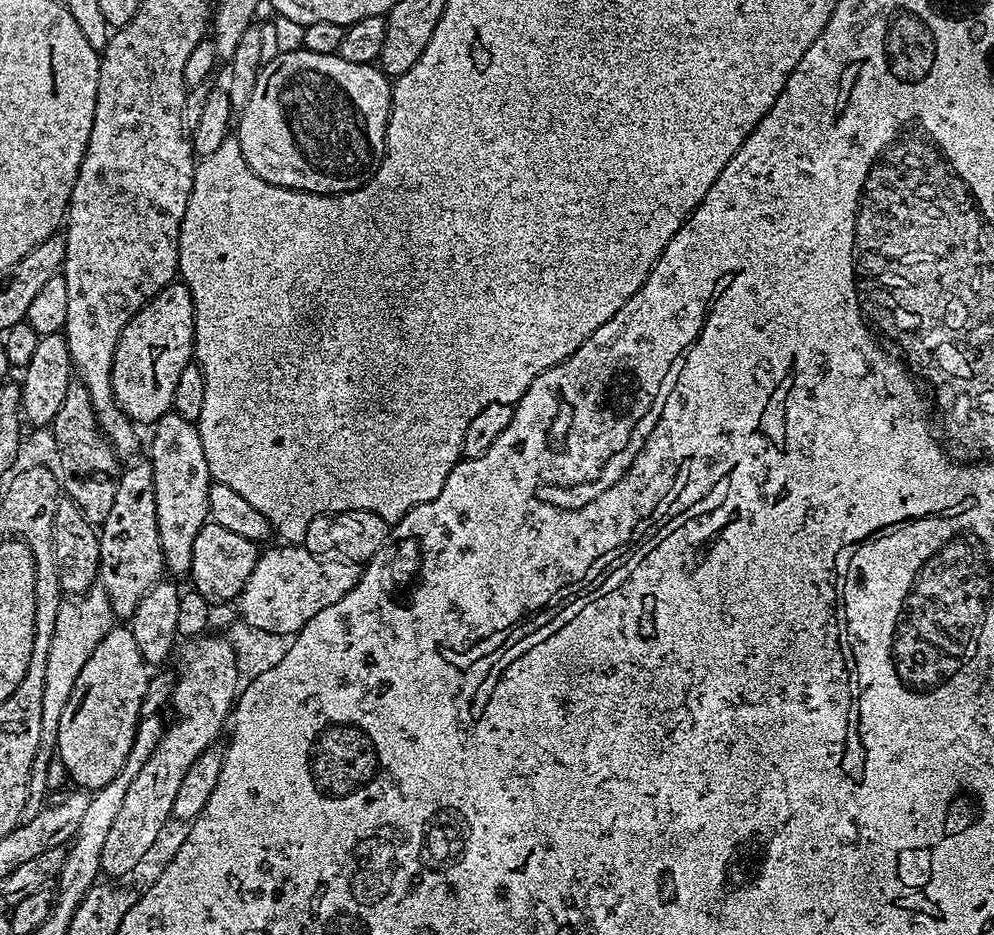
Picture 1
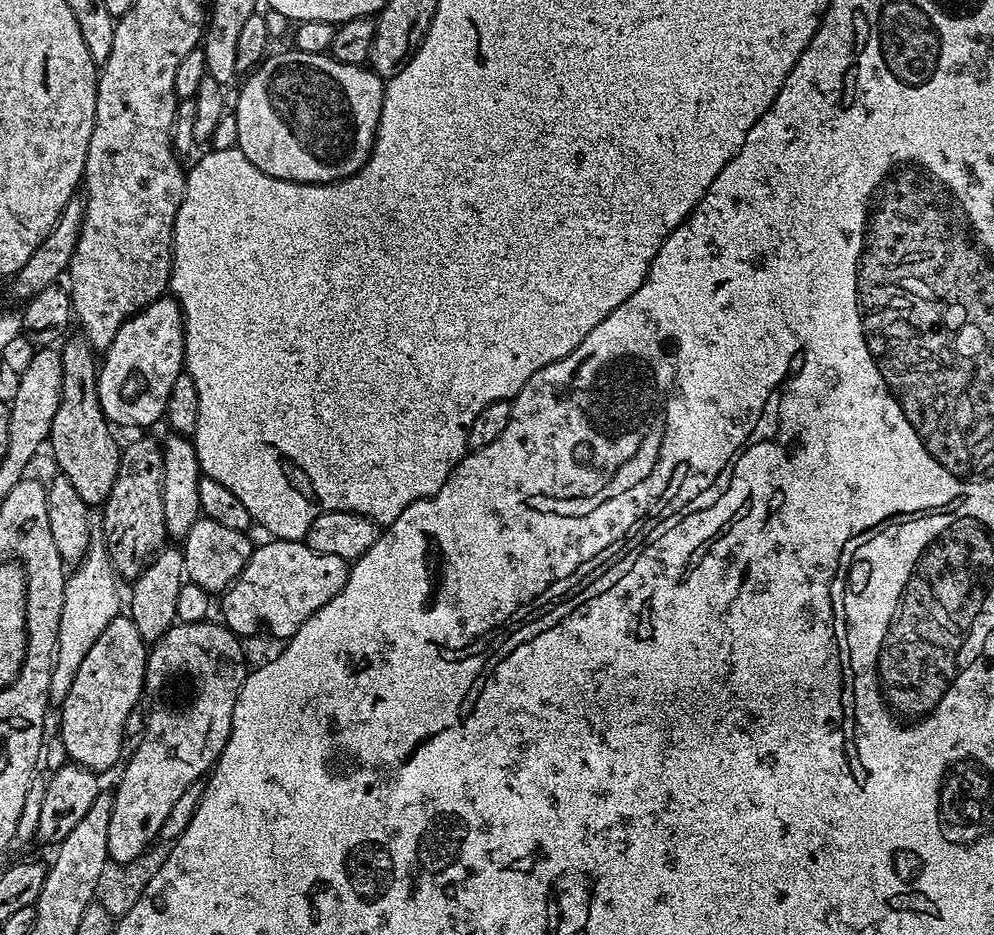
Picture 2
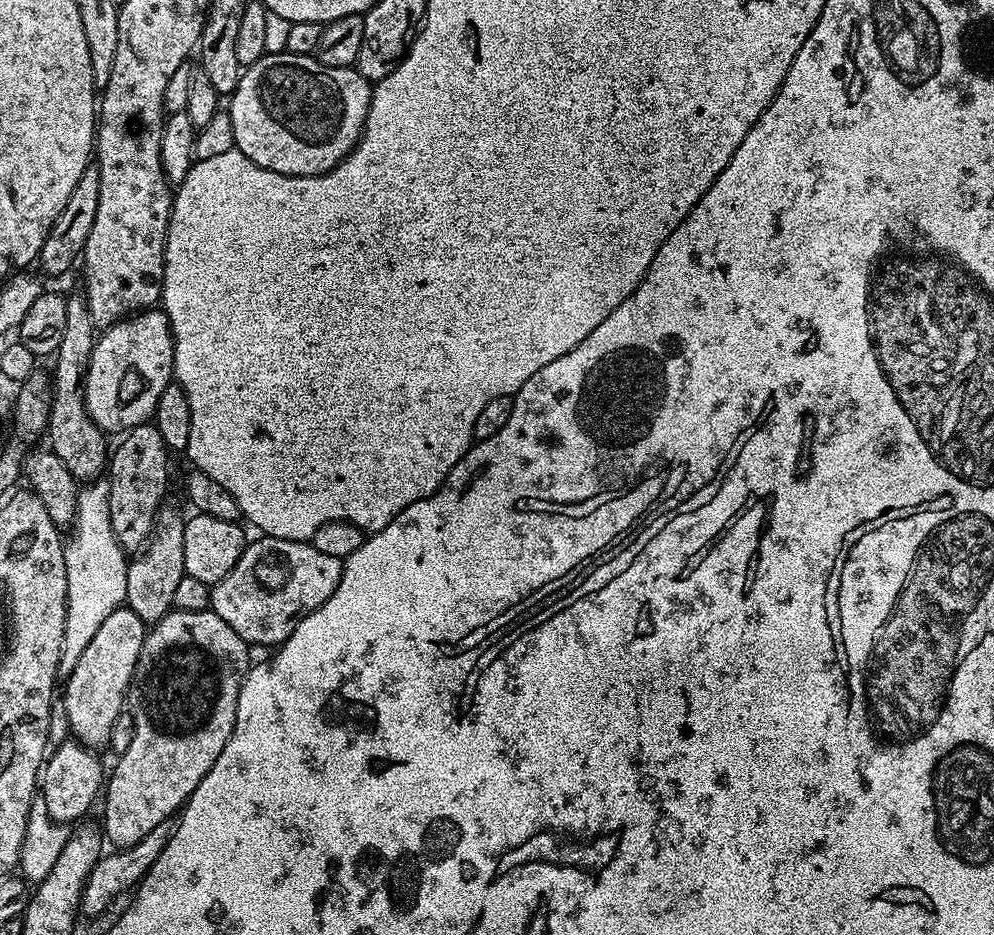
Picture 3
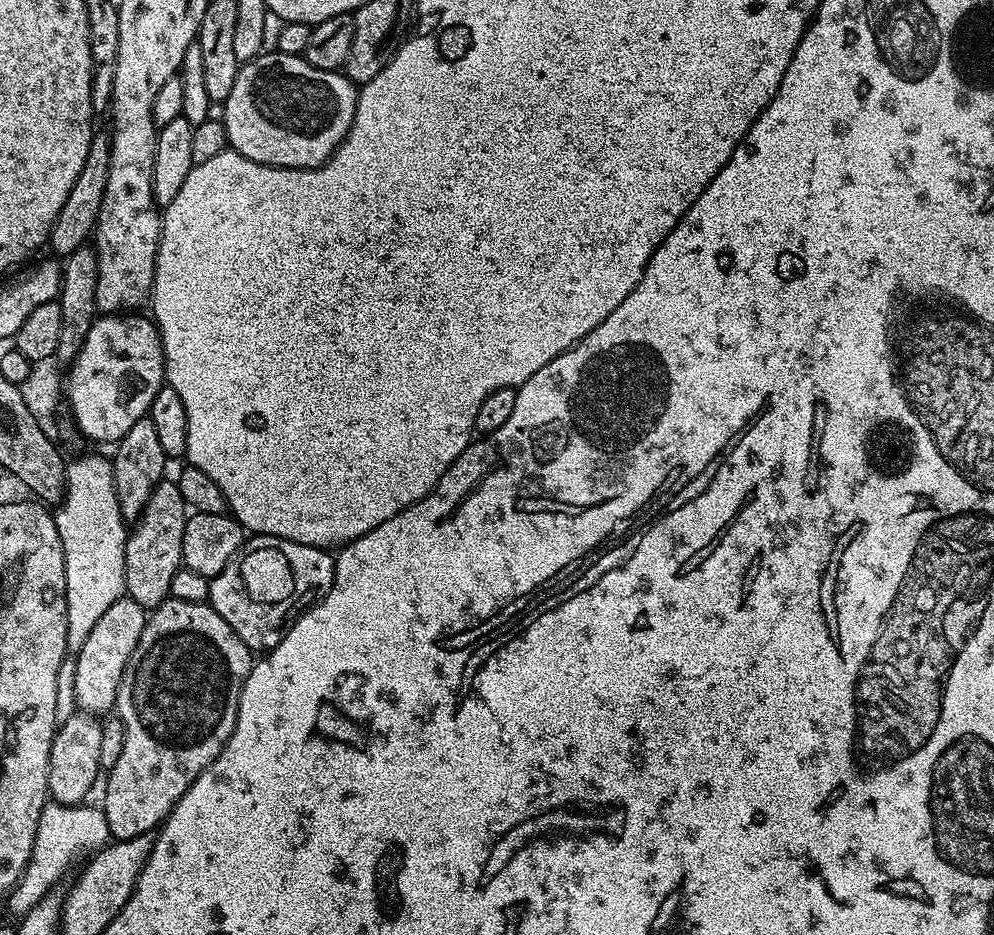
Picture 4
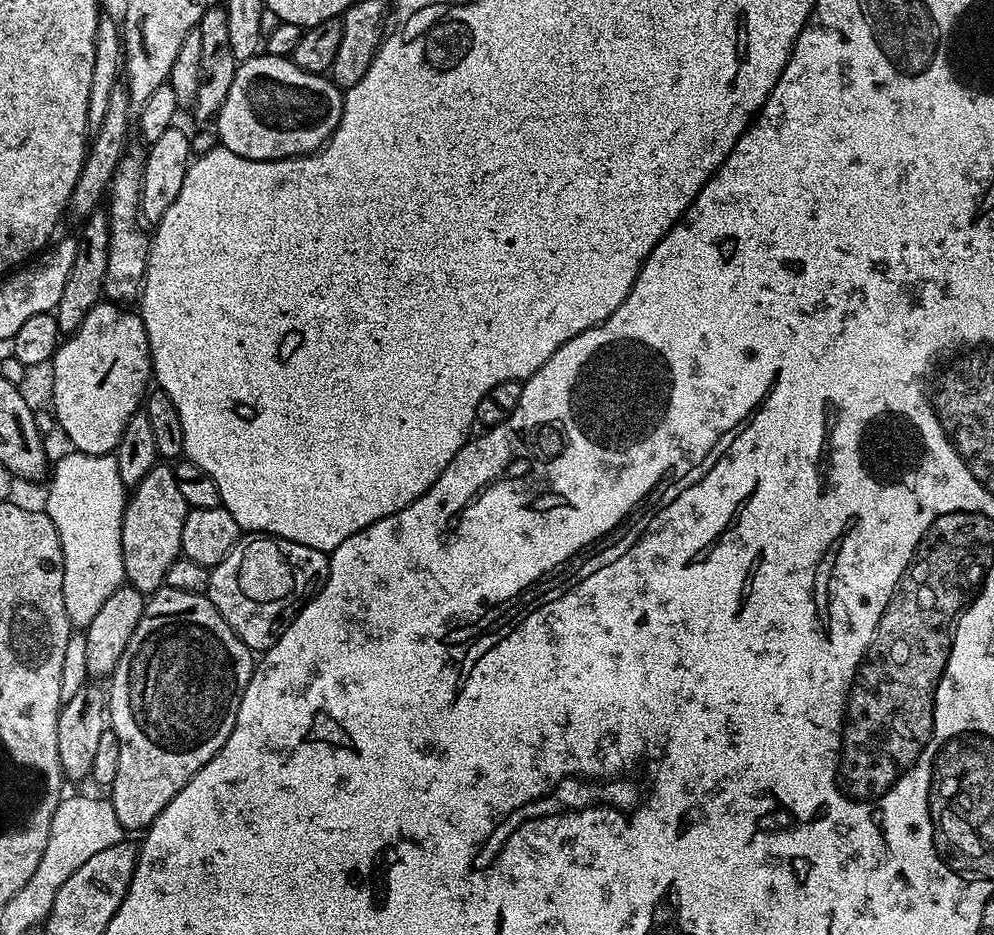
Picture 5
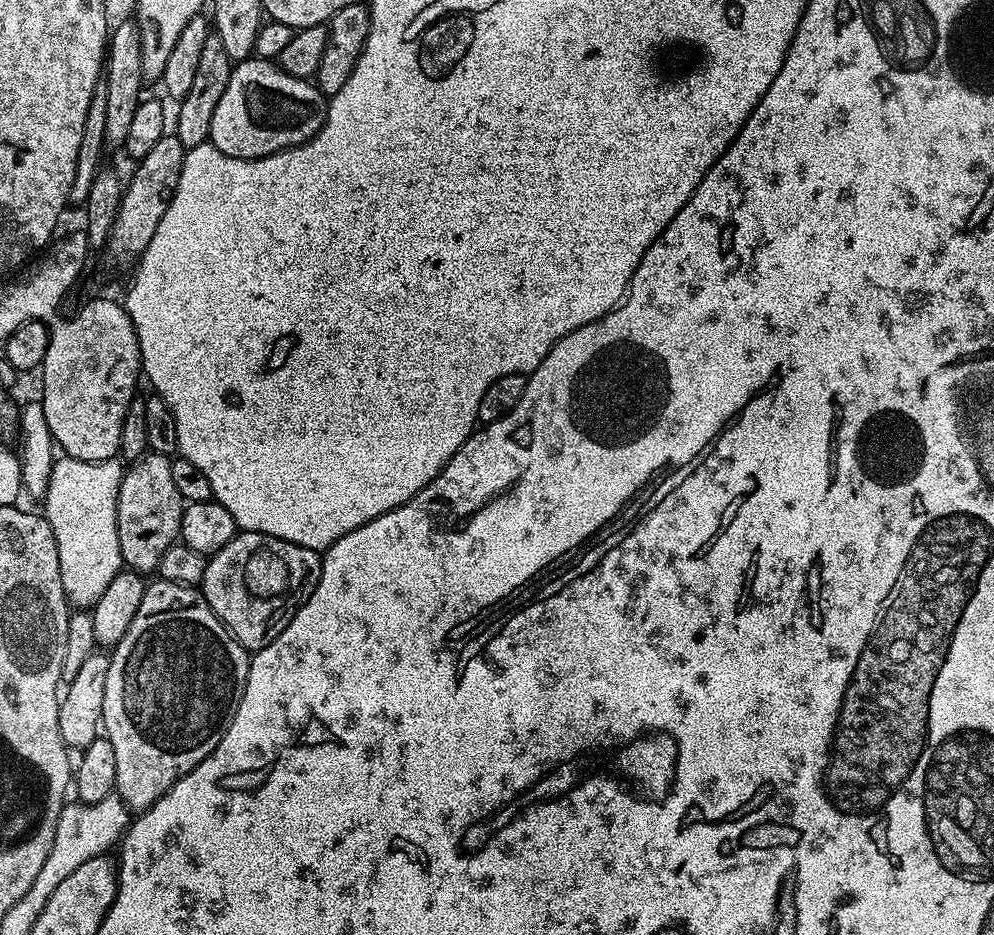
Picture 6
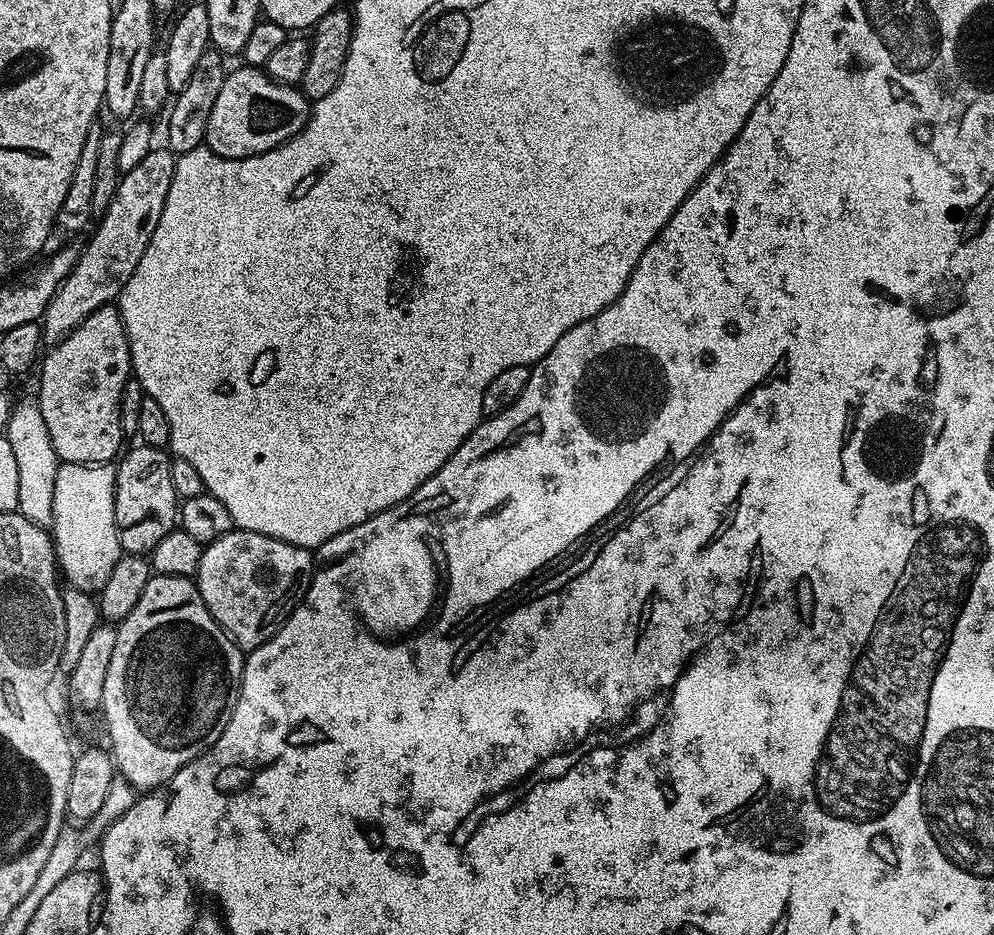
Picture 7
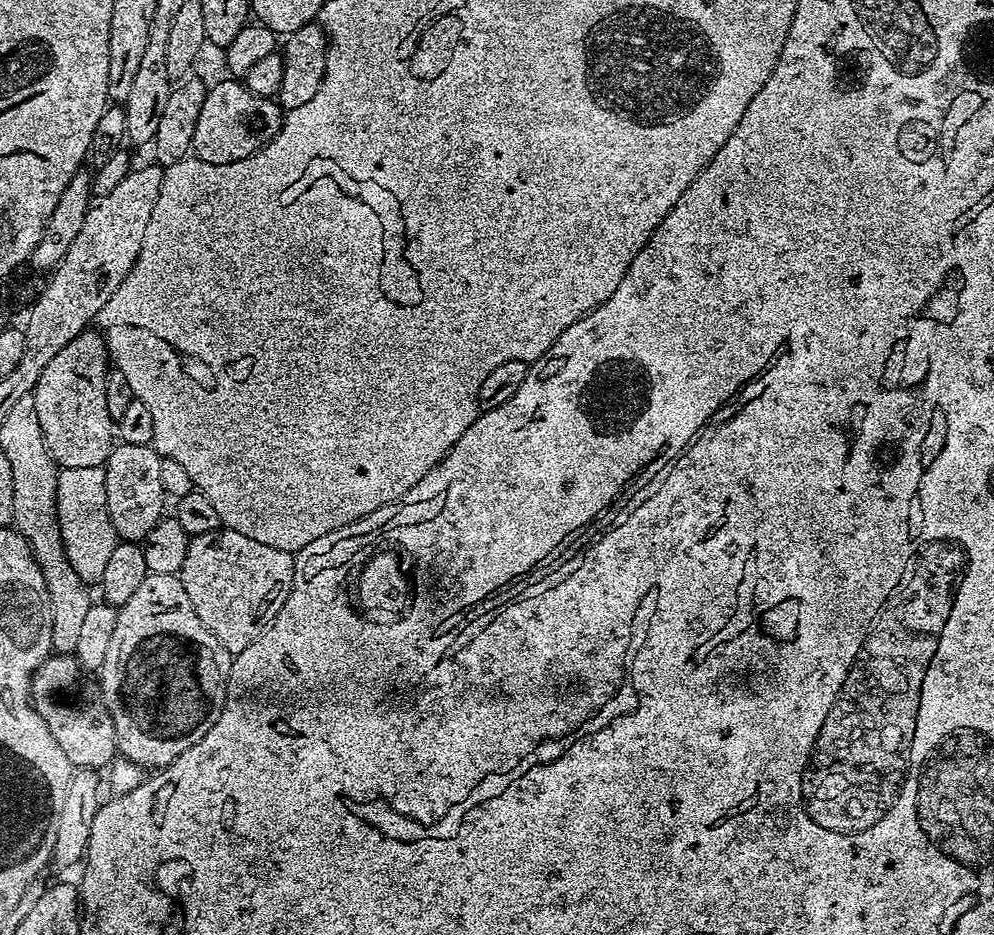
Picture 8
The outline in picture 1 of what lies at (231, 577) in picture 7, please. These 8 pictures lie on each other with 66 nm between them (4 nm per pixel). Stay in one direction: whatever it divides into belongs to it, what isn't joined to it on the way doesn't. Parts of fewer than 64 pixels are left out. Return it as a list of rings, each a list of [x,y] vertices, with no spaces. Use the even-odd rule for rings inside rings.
[[[280,546],[261,551],[256,559],[254,574],[238,597],[239,619],[259,630],[275,634],[300,632],[314,614],[334,606],[338,598],[346,598],[358,582],[362,568],[359,563],[337,558],[315,556],[303,546]]]

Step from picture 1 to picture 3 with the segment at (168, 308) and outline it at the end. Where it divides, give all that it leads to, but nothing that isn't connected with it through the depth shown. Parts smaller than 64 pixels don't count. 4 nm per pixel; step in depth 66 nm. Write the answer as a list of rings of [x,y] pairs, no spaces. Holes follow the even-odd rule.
[[[162,310],[137,312],[129,316],[127,320],[119,320],[118,323],[103,329],[97,335],[88,373],[84,376],[84,397],[90,418],[105,434],[111,434],[111,432],[123,434],[134,426],[149,423],[158,406],[158,398],[162,395],[162,390],[166,390],[166,386],[173,383],[173,362],[172,327],[168,321],[168,315]]]

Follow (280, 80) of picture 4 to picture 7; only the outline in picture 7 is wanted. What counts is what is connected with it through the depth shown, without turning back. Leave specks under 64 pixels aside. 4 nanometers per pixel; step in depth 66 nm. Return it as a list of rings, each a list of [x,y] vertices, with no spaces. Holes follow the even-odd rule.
[[[239,67],[225,75],[204,135],[204,144],[210,151],[231,160],[257,156],[285,144],[308,125],[310,115],[310,101],[299,87],[278,84],[259,67]]]

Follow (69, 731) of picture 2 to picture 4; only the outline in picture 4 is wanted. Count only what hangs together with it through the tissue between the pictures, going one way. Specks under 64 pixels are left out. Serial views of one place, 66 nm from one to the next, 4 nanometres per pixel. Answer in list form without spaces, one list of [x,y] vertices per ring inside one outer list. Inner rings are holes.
[[[127,594],[121,596],[118,602],[114,602],[114,606],[108,607],[102,613],[102,618],[98,618],[94,630],[90,630],[86,642],[82,642],[79,652],[74,656],[74,694],[79,711],[108,714],[115,709],[116,691],[122,682],[126,662],[130,662],[130,654],[134,654],[138,638],[142,638],[145,619],[146,610],[138,606],[138,602],[131,600]]]

